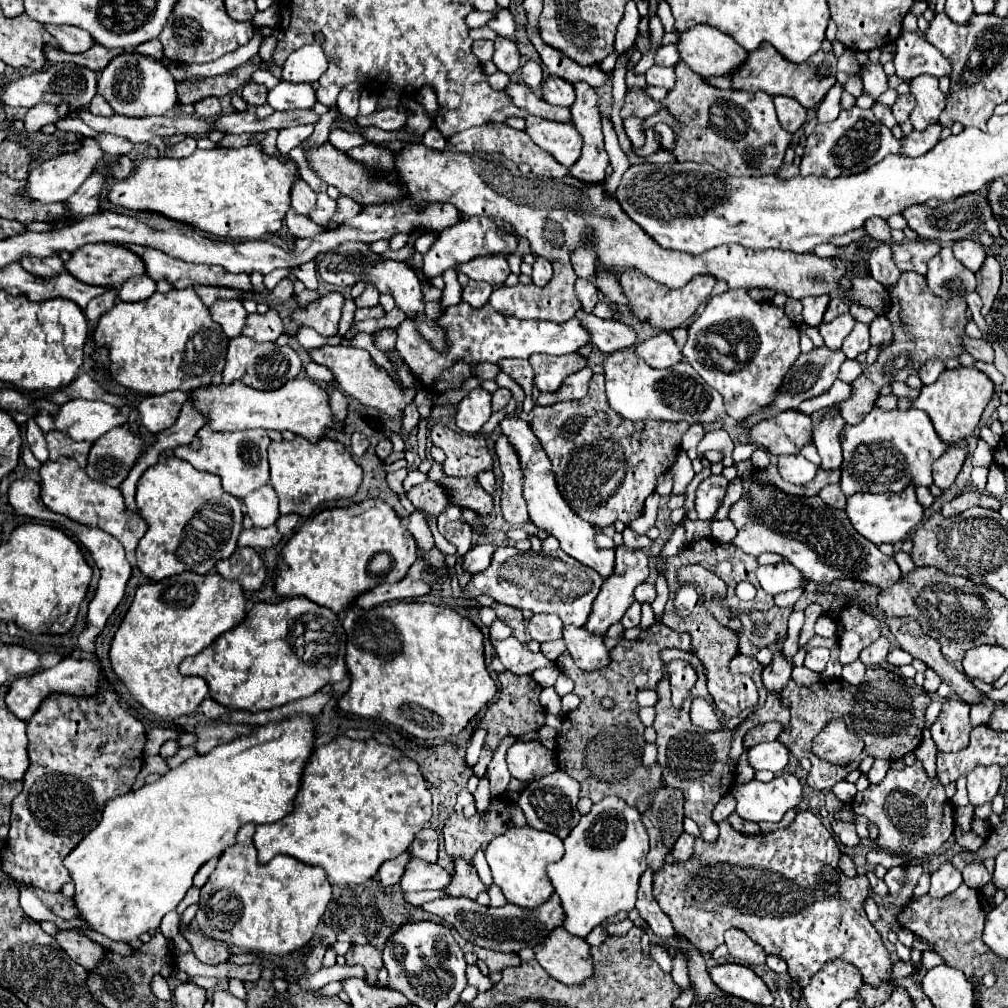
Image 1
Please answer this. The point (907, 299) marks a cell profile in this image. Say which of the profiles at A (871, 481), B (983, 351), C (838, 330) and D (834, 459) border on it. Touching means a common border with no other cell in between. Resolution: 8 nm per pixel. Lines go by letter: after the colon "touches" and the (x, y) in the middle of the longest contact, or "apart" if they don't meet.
A: touches (862, 418)
B: touches (962, 343)
C: apart
D: touches (843, 418)

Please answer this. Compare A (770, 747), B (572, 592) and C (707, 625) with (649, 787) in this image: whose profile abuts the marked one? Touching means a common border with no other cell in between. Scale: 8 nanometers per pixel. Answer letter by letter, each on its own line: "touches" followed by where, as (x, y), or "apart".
A: apart
B: apart
C: touches (679, 632)

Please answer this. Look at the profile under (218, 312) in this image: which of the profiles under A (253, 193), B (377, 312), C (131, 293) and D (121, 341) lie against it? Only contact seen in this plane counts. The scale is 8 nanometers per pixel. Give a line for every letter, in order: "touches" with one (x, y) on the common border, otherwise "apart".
A: apart
B: apart
C: apart
D: touches (218, 324)

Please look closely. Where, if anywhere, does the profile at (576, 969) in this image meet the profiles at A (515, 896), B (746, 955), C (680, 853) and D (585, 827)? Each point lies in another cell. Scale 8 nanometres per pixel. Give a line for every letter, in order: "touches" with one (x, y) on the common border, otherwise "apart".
A: apart
B: apart
C: apart
D: touches (571, 932)

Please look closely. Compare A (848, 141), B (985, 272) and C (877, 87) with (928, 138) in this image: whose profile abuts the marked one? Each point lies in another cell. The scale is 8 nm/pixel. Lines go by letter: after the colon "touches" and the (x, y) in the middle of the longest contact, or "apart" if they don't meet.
A: touches (902, 145)
B: apart
C: apart

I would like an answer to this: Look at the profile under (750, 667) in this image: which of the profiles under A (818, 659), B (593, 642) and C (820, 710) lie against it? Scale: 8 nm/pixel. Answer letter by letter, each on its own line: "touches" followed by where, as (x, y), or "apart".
A: apart
B: apart
C: apart

